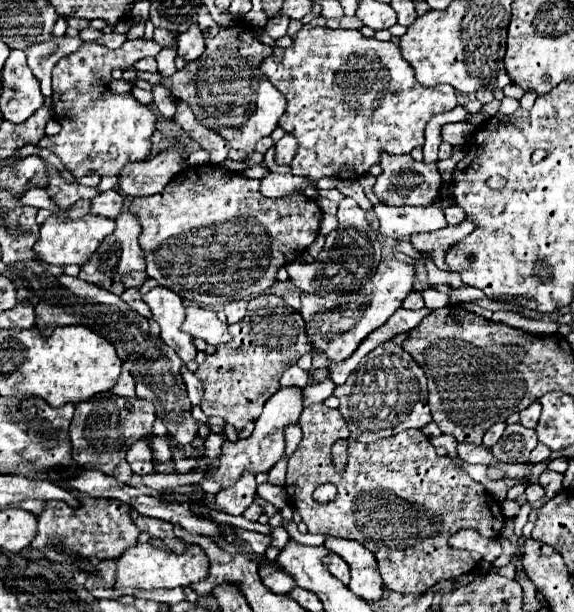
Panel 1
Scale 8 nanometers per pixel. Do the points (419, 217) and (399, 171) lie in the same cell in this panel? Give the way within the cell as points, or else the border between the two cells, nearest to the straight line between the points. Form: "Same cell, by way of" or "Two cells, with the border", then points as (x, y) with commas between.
Two cells, with the border (375, 197), (379, 200), (379, 203), (393, 207), (431, 207), (431, 205), (434, 204)

